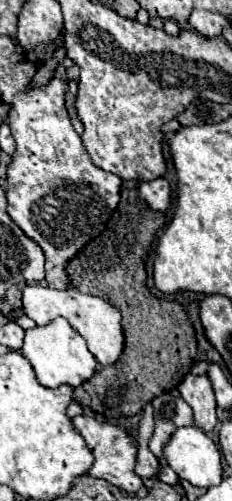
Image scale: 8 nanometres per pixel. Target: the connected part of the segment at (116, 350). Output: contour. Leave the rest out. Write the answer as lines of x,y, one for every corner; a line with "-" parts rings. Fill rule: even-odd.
26,285
22,291
22,309
24,309
24,315
36,321
36,325
46,325
58,315
64,317
86,339
90,353
98,359
100,365
112,365
122,355
124,337
122,337
122,325
120,325
120,311
100,297
84,295
74,287
52,289
52,287
40,287
40,285

